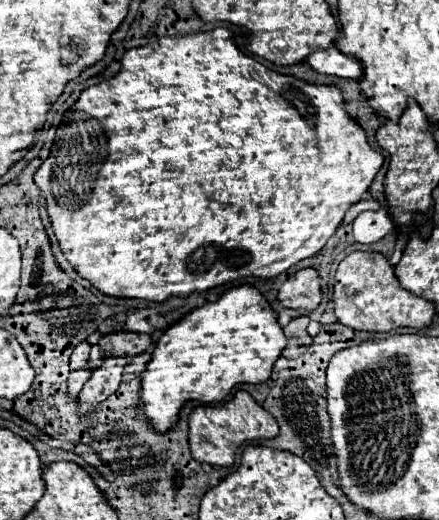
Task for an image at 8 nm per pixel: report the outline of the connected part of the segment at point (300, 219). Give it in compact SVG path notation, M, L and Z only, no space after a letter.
M217 28L203 34L161 38L149 46L125 52L121 72L111 80L83 90L75 102L75 110L65 112L49 158L35 172L35 184L47 198L47 212L61 250L81 278L89 280L105 296L165 302L171 296L205 292L239 278L275 278L299 260L315 256L335 234L345 212L369 190L383 160L383 154L371 148L365 130L349 118L339 88L315 86L293 76L277 74L255 58L245 56L235 46L229 30Z

